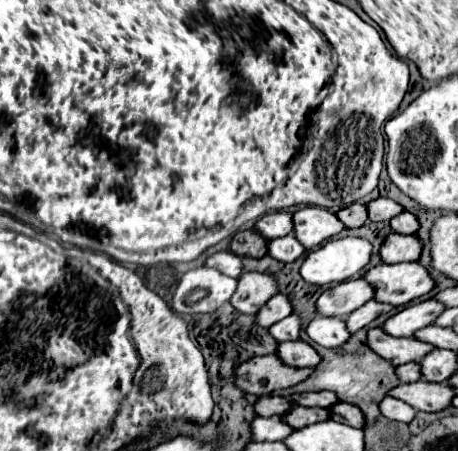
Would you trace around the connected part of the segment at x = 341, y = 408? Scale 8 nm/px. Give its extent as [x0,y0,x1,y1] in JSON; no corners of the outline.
[330,403,366,427]

